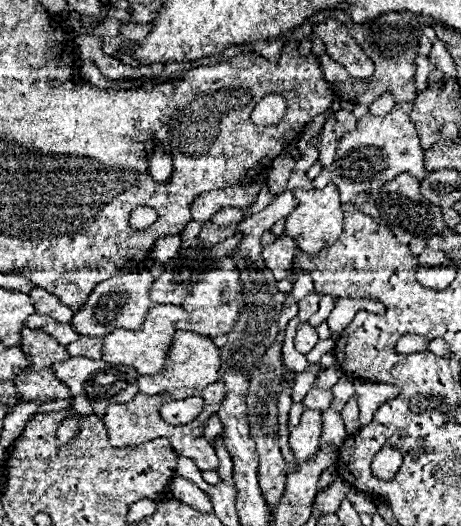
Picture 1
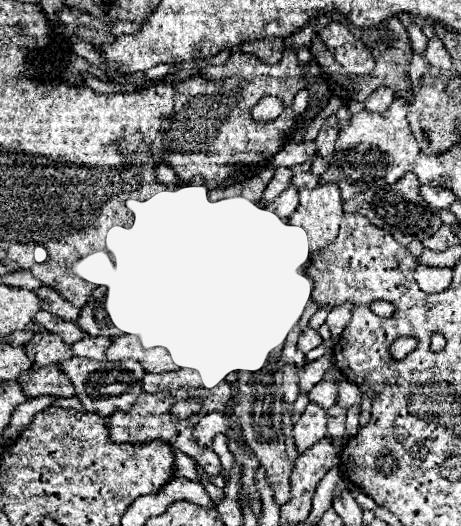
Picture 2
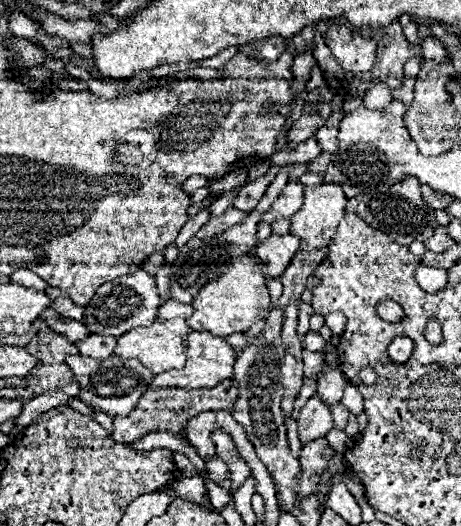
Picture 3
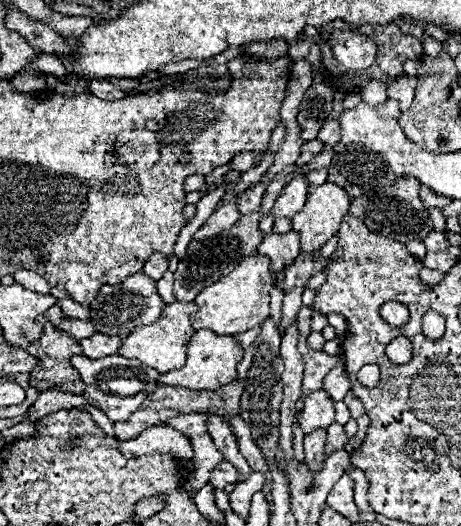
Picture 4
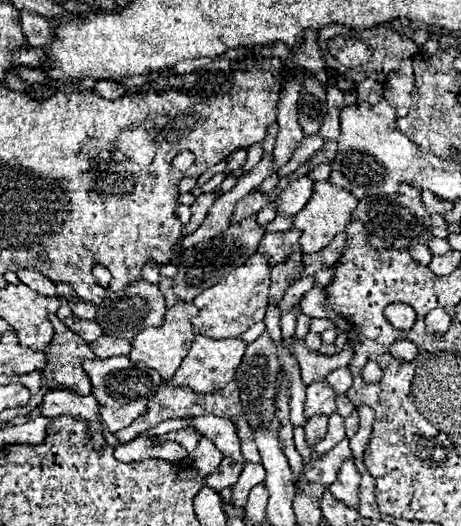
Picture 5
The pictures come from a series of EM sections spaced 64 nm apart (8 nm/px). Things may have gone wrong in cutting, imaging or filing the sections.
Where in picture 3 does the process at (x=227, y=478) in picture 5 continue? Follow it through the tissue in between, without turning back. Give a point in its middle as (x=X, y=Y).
(x=217, y=471)

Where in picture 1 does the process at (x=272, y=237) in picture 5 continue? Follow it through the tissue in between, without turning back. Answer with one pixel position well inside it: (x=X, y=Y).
(x=279, y=257)

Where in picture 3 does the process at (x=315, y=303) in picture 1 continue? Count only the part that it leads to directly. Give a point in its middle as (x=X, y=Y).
(x=306, y=311)

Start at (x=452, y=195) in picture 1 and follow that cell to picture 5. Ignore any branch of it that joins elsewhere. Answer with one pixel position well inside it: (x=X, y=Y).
(x=435, y=206)

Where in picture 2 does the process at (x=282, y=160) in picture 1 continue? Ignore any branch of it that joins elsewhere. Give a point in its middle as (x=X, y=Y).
(x=282, y=178)

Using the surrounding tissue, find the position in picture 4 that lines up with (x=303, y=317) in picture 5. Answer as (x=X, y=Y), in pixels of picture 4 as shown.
(x=305, y=316)

